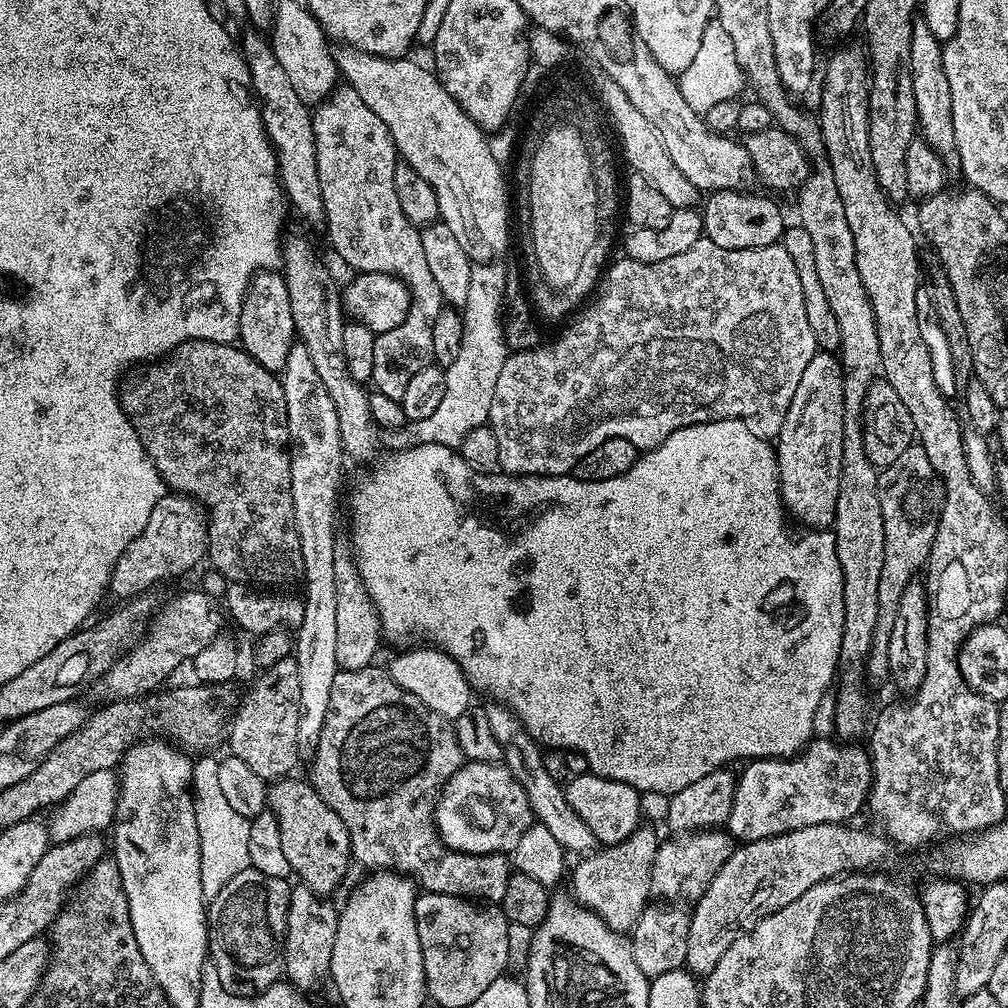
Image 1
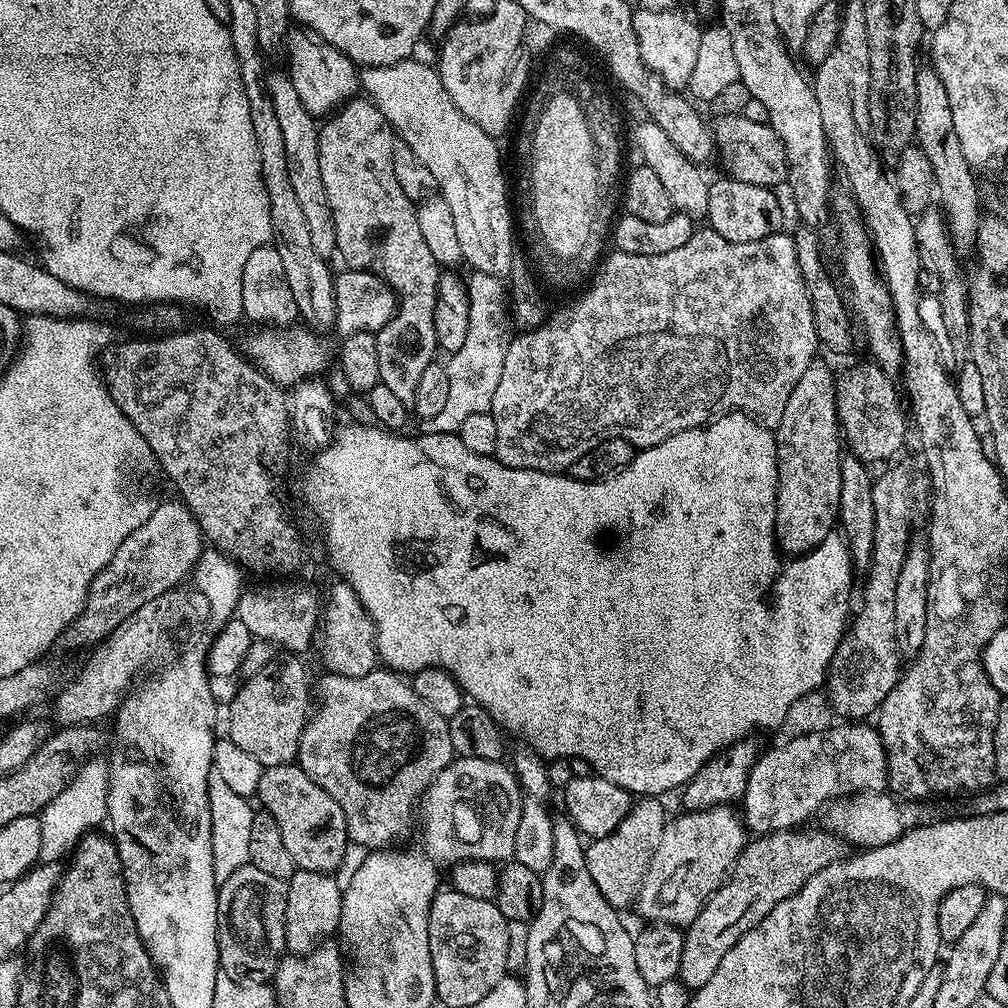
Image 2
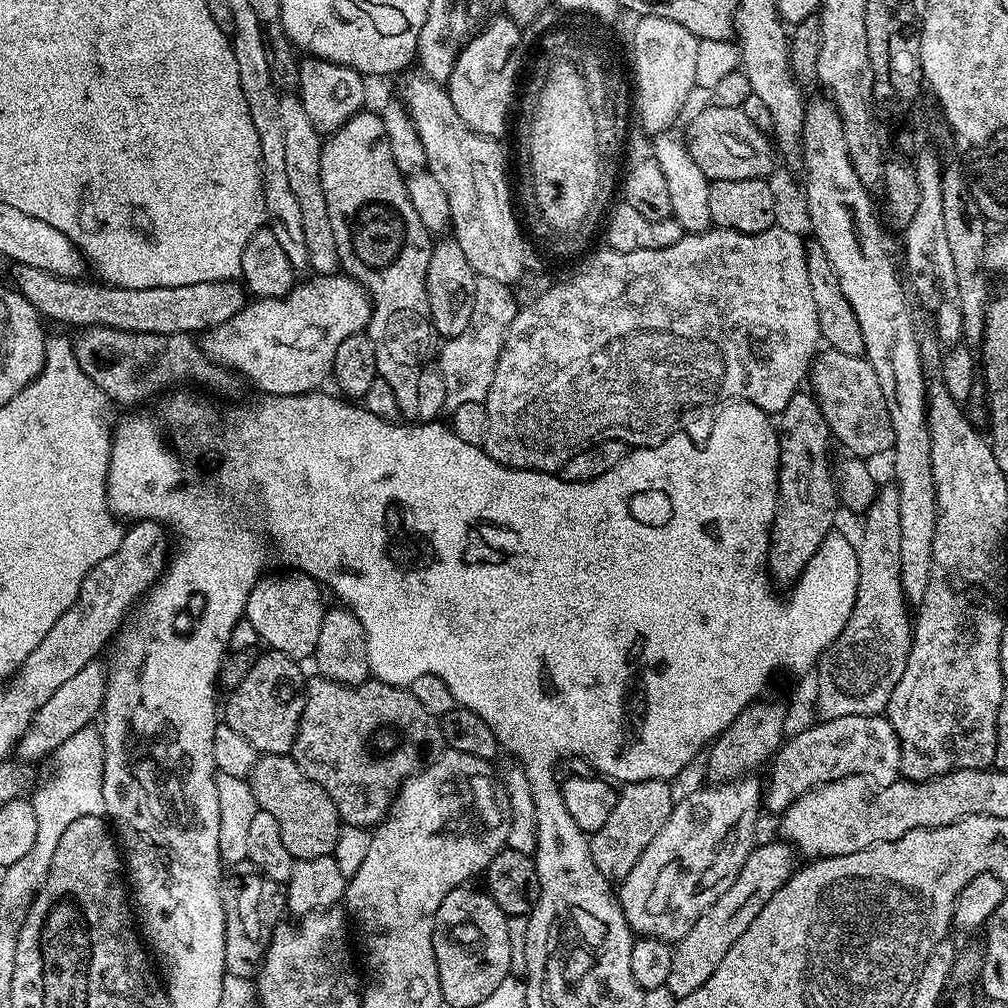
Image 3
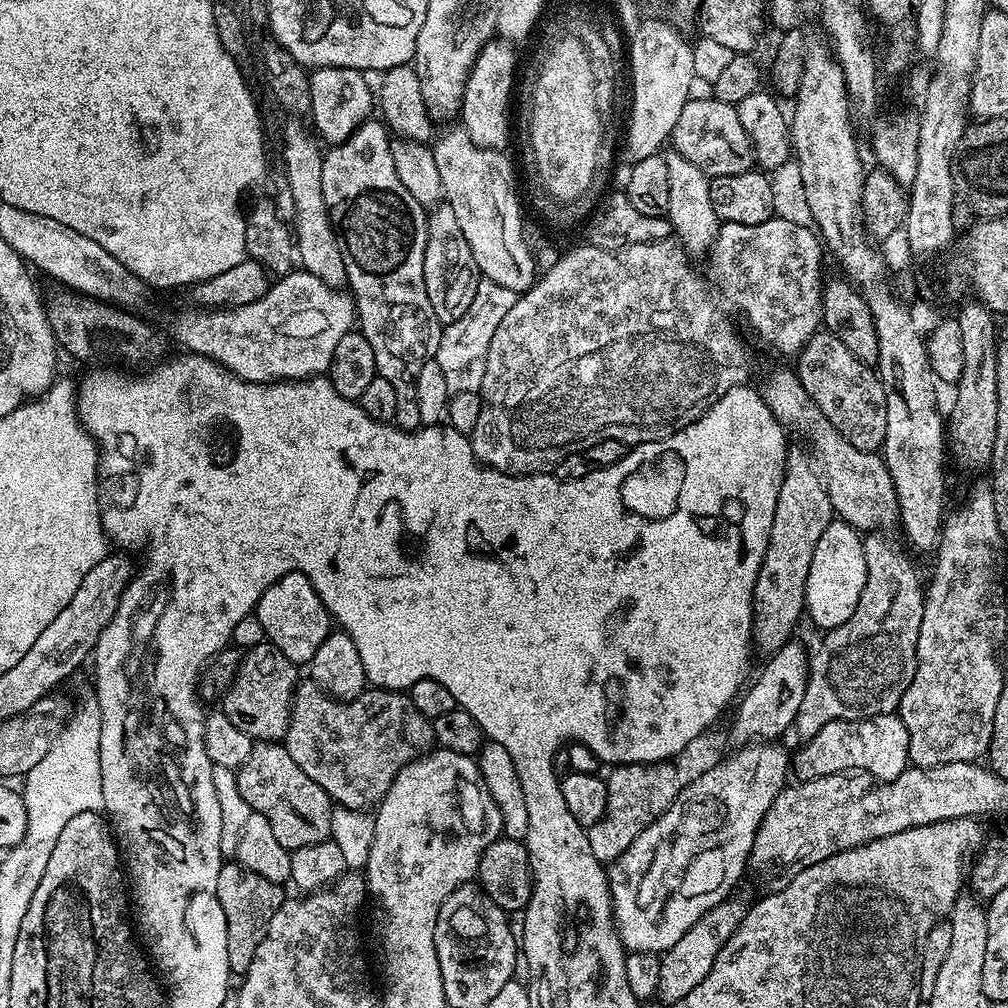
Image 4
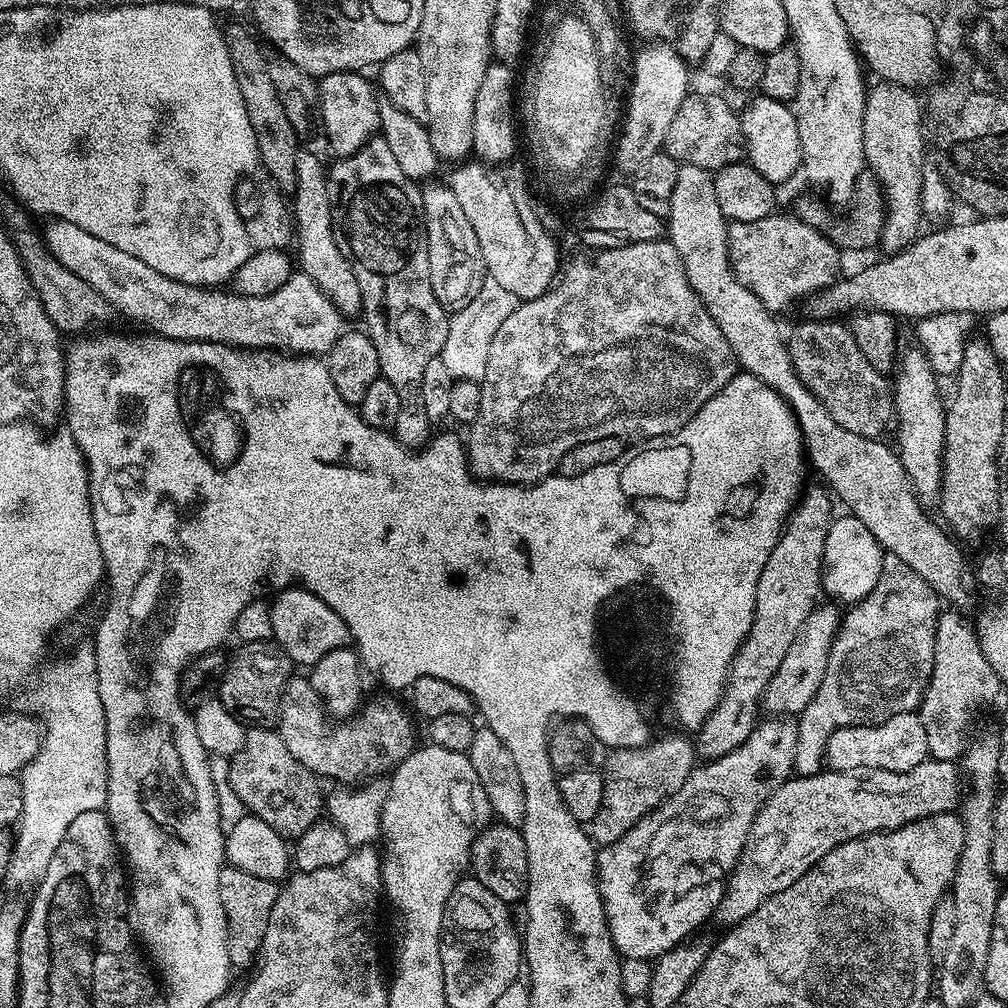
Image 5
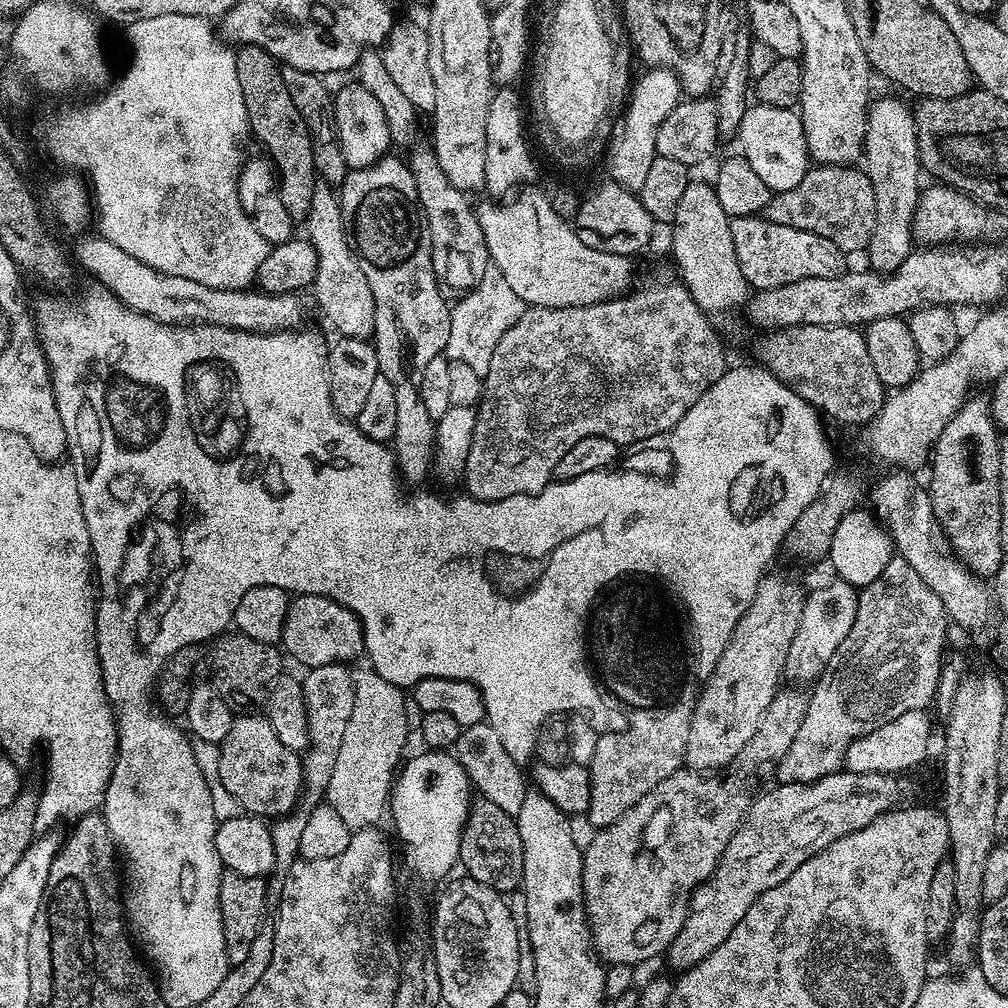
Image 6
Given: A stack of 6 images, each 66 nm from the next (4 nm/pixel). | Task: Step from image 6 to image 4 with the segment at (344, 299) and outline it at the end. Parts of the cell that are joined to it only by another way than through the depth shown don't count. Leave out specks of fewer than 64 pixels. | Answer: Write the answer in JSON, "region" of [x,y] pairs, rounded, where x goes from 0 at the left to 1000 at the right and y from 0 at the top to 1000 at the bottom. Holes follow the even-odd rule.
{"region":[[[290,117],[282,127],[282,175],[284,185],[292,195],[292,250],[301,269],[319,276],[323,284],[340,287],[345,280],[343,260],[339,256],[339,243],[329,217],[325,214],[323,195],[319,192],[319,161],[321,151],[316,138],[305,126]]]}

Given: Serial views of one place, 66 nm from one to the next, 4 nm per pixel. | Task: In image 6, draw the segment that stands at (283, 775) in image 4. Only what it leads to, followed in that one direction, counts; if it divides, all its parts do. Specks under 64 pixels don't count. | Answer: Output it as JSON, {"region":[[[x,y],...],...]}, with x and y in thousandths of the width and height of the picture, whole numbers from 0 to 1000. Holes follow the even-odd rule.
{"region":[[[238,708],[231,713],[228,728],[224,728],[216,740],[218,755],[214,758],[214,766],[218,769],[219,780],[243,807],[277,812],[286,809],[298,797],[302,785],[302,760],[295,747],[280,740],[265,712],[254,709],[258,708]]]}

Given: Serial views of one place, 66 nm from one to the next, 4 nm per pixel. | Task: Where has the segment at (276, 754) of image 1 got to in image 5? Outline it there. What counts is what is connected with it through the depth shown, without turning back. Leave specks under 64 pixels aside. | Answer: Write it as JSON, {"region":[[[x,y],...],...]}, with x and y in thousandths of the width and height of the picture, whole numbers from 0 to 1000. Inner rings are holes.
{"region":[[[269,634],[239,638],[231,651],[225,652],[222,668],[218,674],[216,693],[230,709],[242,716],[266,716],[273,711],[278,696],[278,686],[287,671],[291,670],[292,660],[283,651],[277,639]]]}

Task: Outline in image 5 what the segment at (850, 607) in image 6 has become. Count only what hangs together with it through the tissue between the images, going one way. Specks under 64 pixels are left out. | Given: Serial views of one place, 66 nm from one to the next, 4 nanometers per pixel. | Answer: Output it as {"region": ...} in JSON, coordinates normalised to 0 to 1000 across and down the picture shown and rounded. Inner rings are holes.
{"region":[[[814,598],[800,613],[796,625],[792,625],[792,633],[784,637],[784,645],[780,645],[780,653],[768,665],[768,673],[760,681],[756,691],[756,702],[759,707],[770,712],[786,712],[798,705],[798,701],[808,692],[812,681],[815,677],[815,669],[819,667],[821,646],[829,633],[829,626],[833,624],[835,607],[828,598]]]}

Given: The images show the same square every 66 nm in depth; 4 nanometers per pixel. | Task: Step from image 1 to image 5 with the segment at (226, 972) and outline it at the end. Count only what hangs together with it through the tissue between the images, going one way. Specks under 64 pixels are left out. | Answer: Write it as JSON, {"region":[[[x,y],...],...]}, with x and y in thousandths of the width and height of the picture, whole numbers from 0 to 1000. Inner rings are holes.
{"region":[[[223,859],[216,867],[216,887],[220,891],[226,920],[224,942],[231,961],[249,961],[255,955],[260,931],[264,931],[264,919],[268,915],[268,903],[272,903],[278,882],[275,874],[256,871],[256,867],[244,867],[244,863],[229,859]]]}

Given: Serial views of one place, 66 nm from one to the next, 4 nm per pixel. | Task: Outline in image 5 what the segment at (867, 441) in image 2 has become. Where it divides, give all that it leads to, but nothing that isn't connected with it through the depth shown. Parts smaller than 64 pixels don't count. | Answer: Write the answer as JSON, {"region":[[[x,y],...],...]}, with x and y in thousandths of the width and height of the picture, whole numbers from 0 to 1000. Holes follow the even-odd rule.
{"region":[[[817,315],[813,319],[806,319],[810,321],[794,321],[790,326],[787,327],[786,333],[781,334],[780,340],[782,343],[782,351],[786,356],[786,366],[789,367],[792,375],[798,380],[802,386],[804,386],[807,391],[812,394],[815,399],[815,403],[819,403],[819,407],[823,407],[823,415],[827,415],[827,419],[831,419],[831,423],[835,423],[835,427],[843,427],[843,431],[851,431],[852,433],[864,433],[866,435],[872,434],[874,432],[873,428],[877,424],[882,424],[883,418],[887,413],[887,406],[885,404],[885,387],[882,378],[879,376],[878,370],[873,369],[867,363],[863,363],[863,359],[859,359],[859,354],[855,351],[855,347],[851,347],[851,339],[847,339],[845,334],[844,324],[838,323],[837,325],[833,319],[826,319],[824,316]]]}

